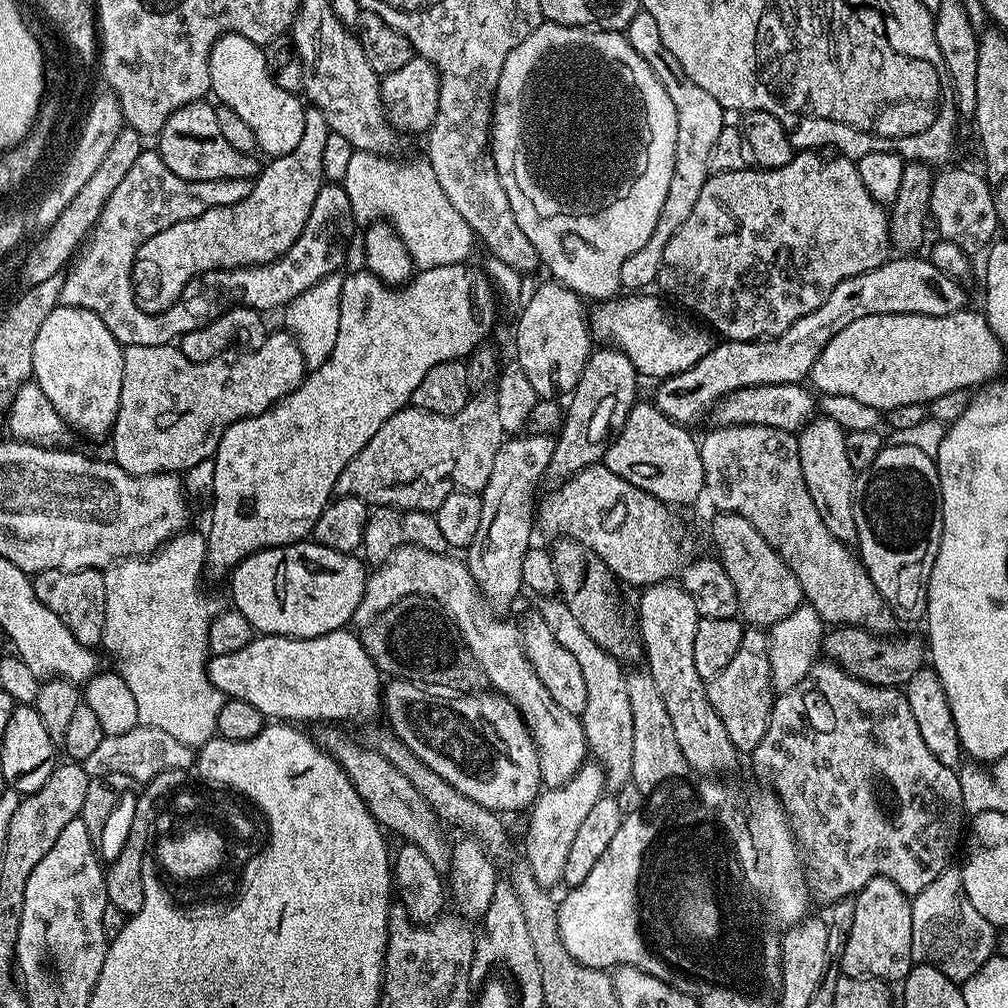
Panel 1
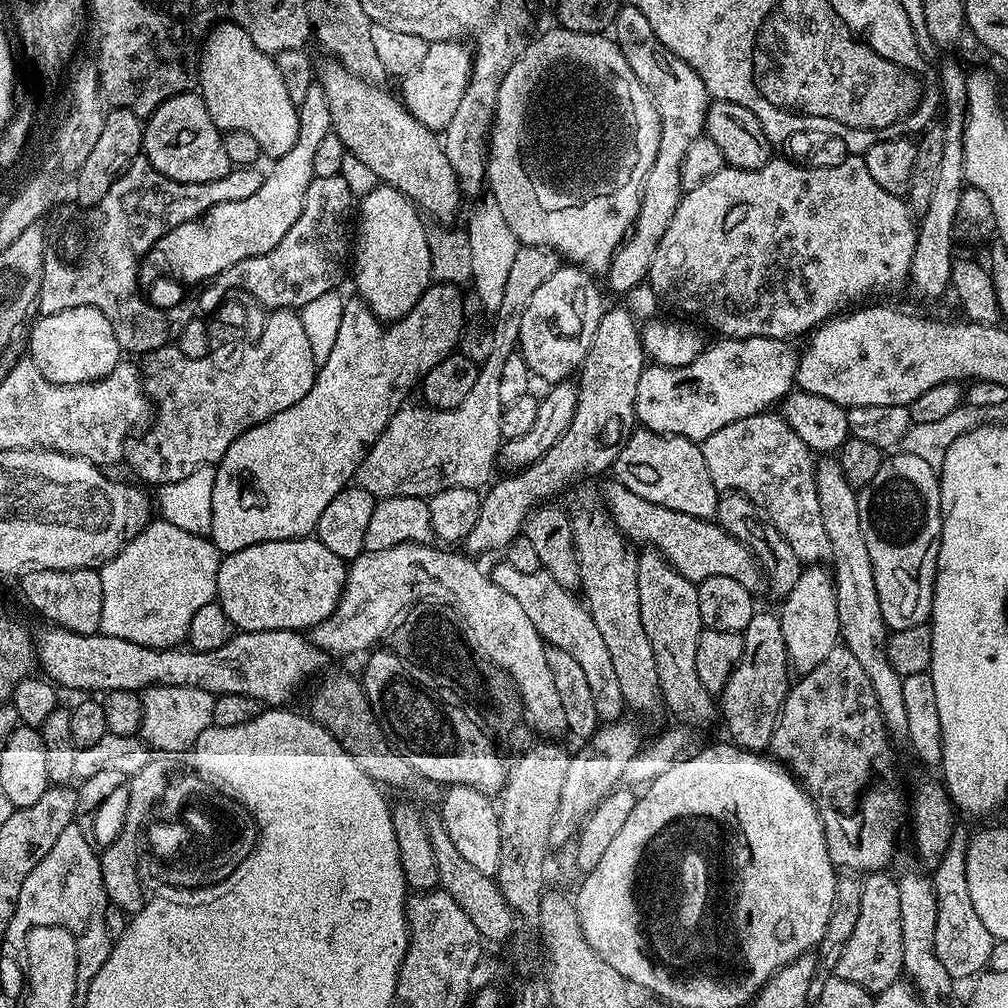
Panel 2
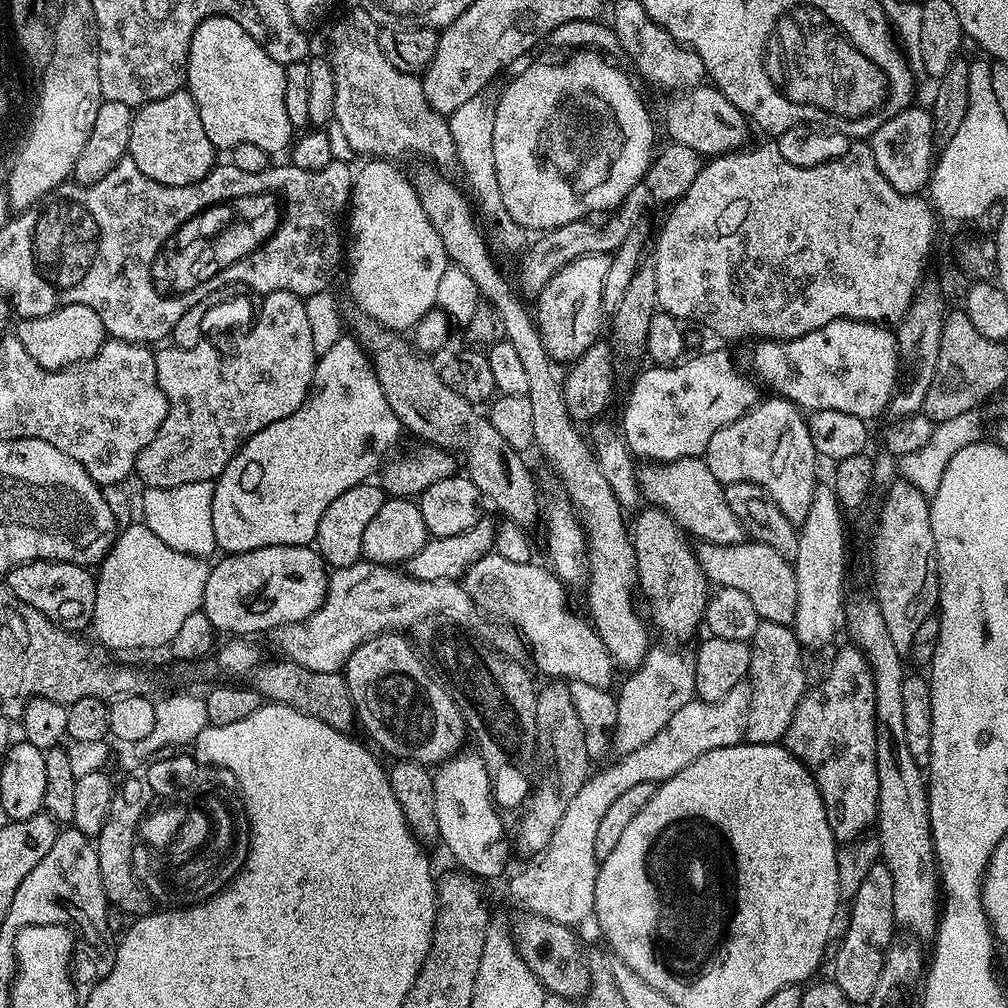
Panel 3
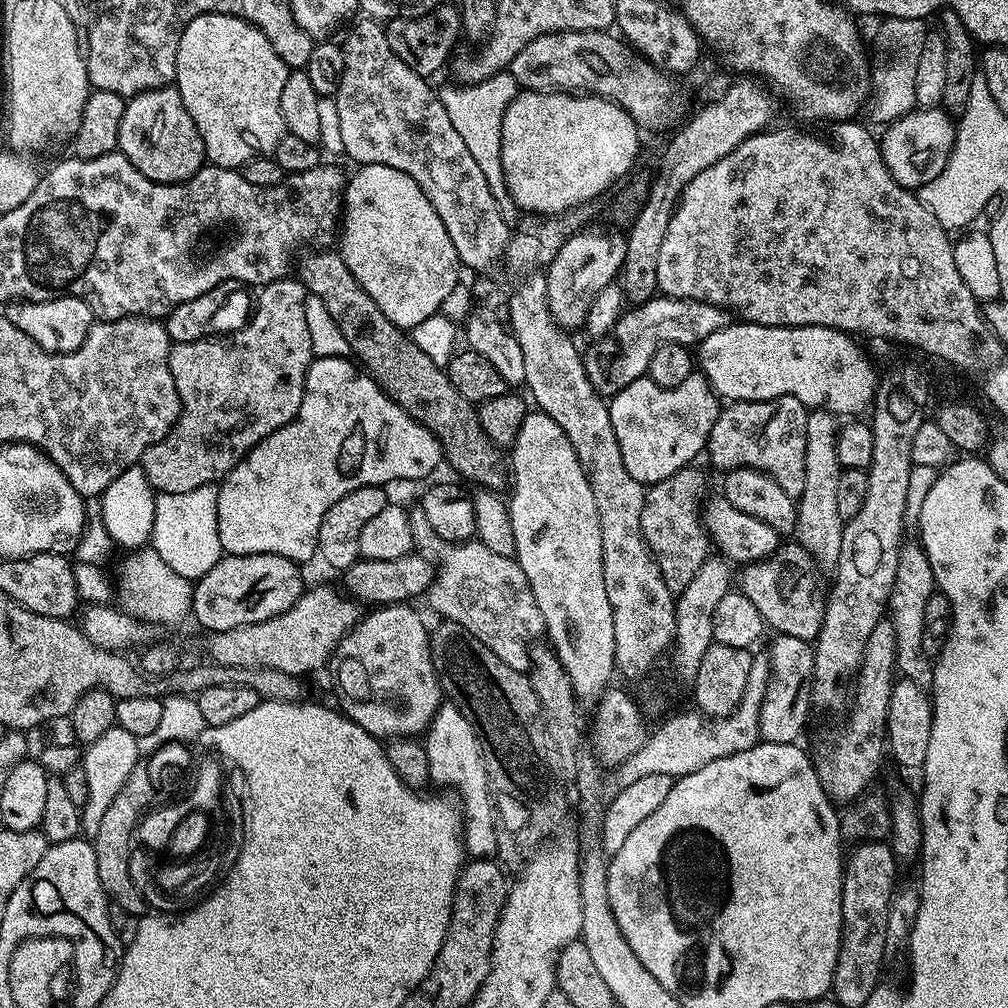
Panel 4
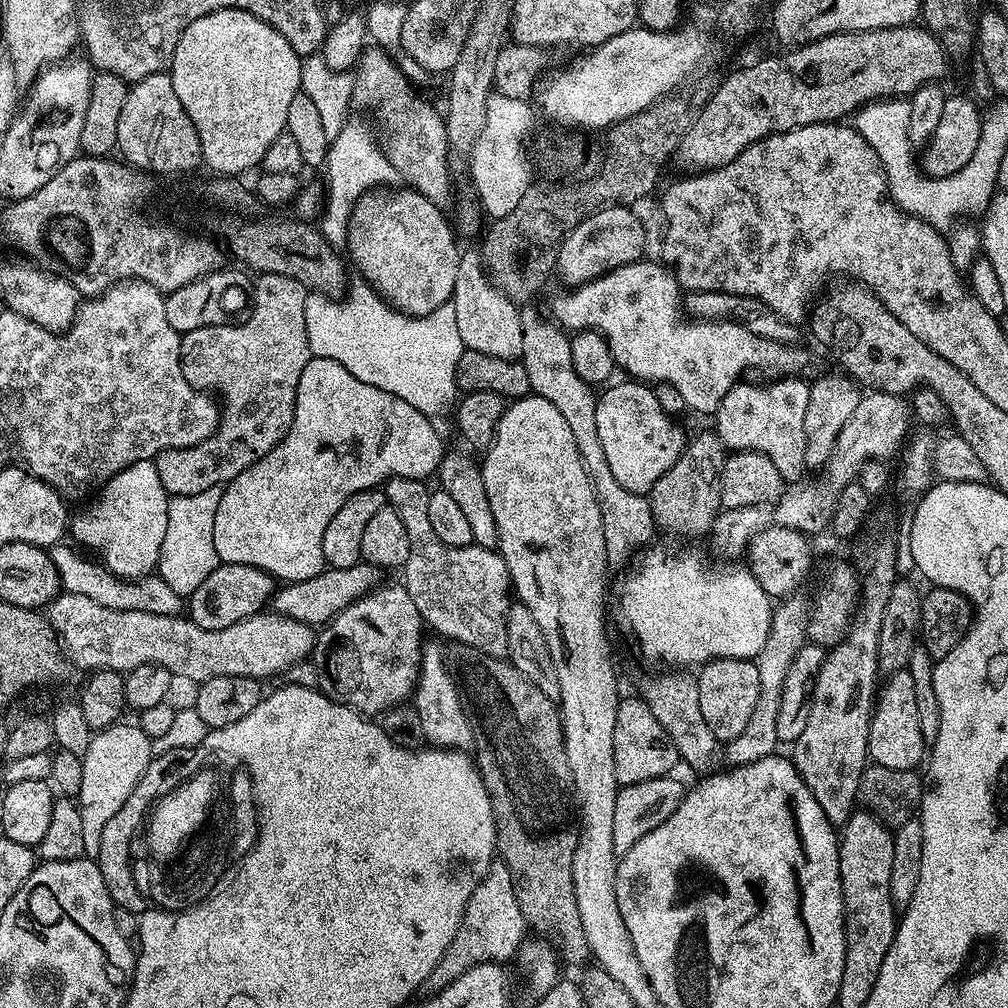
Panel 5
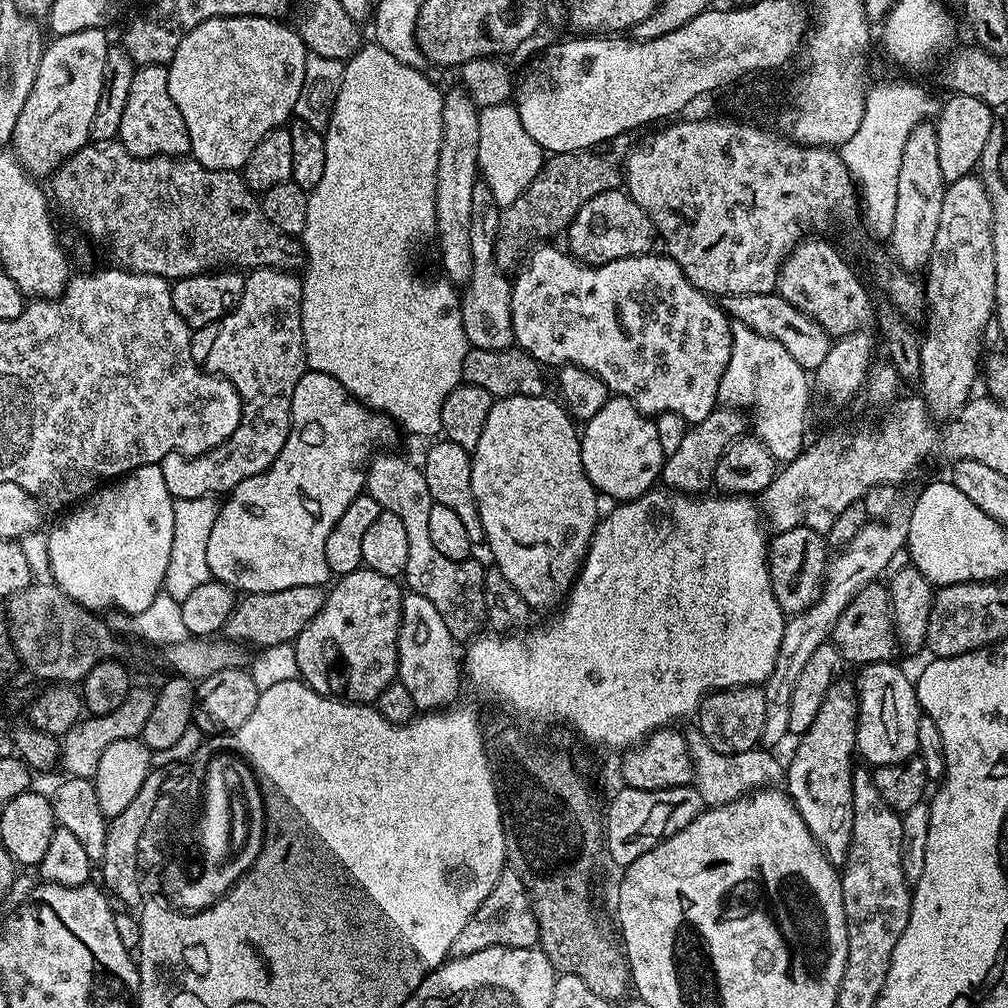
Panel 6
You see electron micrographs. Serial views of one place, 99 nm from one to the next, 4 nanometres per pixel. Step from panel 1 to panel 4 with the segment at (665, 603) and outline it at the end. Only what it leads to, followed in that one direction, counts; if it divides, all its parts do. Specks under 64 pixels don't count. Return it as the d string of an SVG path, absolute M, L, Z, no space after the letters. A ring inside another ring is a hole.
M696 467L683 468L670 474L670 478L651 485L645 491L642 502L642 538L658 566L658 570L662 570L662 578L666 582L666 586L673 594L683 592L686 586L690 586L690 582L694 582L694 578L698 574L698 566L702 566L702 562L706 562L710 555L710 537L707 530L704 529L702 519L702 501L709 491L709 489L707 490L708 480L704 477L703 470Z

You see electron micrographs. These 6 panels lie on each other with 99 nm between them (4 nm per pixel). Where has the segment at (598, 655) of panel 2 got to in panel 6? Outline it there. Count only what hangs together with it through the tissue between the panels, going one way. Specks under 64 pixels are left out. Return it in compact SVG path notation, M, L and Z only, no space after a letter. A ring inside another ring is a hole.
M387 452L373 455L369 460L366 492L374 498L374 502L378 502L381 510L393 512L398 514L398 518L402 518L402 527L406 530L406 539L410 545L406 557L406 570L402 577L403 583L408 583L407 587L411 591L422 594L422 598L430 598L438 614L442 614L442 622L446 622L450 634L456 637L457 641L467 641L481 631L480 623L483 625L486 620L485 565L480 565L476 558L442 558L442 554L434 550L434 542L430 542L430 529L426 526L434 501L426 490L424 473L417 465L415 468L410 461Z

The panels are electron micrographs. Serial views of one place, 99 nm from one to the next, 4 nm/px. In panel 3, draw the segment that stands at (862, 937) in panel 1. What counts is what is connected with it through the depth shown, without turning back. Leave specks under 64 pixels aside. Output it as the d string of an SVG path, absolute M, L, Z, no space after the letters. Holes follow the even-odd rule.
M878 862L870 866L870 874L862 878L862 886L858 886L858 894L851 900L850 907L850 926L843 940L839 941L837 948L840 949L836 952L830 976L836 981L838 990L846 994L848 1001L853 1006L860 1006L867 1005L872 999L886 961L887 950L898 928L894 918L894 878L890 878L890 870L884 863Z

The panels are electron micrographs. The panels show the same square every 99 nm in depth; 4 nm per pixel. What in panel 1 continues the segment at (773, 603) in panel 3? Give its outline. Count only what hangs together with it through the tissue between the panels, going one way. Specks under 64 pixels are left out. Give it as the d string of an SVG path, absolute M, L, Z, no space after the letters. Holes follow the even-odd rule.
M601 462L568 477L545 500L539 501L538 528L551 538L582 542L582 546L594 550L606 562L621 585L643 590L649 584L679 577L689 559L692 536L676 524L672 512L675 511L663 500L638 490L638 486L630 486L626 478L618 478L614 470Z

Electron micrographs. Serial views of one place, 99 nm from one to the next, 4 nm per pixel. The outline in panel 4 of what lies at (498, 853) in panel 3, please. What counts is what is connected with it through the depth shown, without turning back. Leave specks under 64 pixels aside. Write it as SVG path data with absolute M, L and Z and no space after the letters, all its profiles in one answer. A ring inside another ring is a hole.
M444 702L434 714L432 727L428 729L422 743L429 758L429 781L433 785L449 784L460 795L465 853L472 858L495 857L498 821L488 787L488 771L482 758L482 746L478 742L478 734L474 734L474 726L462 718L462 710L458 710L451 702Z

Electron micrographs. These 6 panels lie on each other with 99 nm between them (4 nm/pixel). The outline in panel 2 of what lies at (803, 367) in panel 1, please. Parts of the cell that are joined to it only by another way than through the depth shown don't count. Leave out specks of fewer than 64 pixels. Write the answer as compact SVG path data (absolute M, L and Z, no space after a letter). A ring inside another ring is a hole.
M761 336L741 340L720 338L717 341L717 344L709 343L703 354L686 366L645 367L642 378L638 378L636 399L636 419L643 427L663 436L681 436L687 440L703 442L710 438L710 434L722 430L722 426L730 426L730 422L757 416L760 412L771 409L771 404L779 405L793 391L796 371L800 365L800 352L795 348L795 343Z

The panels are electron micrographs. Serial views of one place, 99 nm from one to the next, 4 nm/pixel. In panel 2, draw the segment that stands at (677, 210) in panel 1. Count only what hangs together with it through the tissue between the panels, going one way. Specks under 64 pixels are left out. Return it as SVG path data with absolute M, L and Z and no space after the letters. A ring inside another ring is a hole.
M630 2L625 3L616 15L614 39L626 62L630 62L630 70L634 70L660 114L660 153L644 183L640 214L620 251L613 256L612 265L606 273L609 286L620 294L626 294L647 281L650 266L654 266L654 254L658 254L658 245L678 210L680 197L685 193L682 170L684 155L694 140L705 135L710 97L702 78L690 65L682 62L674 50L666 50L666 46L658 42L658 34L654 34L646 14L642 14L642 10Z

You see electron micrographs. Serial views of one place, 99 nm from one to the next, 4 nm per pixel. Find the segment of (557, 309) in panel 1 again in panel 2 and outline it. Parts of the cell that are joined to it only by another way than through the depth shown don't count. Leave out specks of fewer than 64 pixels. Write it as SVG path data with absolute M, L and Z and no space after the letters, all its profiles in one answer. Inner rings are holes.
M561 266L549 280L542 283L534 293L528 309L522 317L521 334L518 341L519 355L528 363L528 371L533 377L541 376L549 385L558 384L575 377L580 365L584 363L586 354L594 342L594 334L598 330L598 322L604 316L606 303L600 288L596 285L597 277L584 271L580 266Z

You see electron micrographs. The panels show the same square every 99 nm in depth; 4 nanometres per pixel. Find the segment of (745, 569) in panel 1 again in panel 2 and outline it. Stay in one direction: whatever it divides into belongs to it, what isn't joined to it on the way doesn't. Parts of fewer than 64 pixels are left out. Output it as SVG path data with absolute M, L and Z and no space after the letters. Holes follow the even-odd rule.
M726 492L717 499L715 523L720 525L726 534L738 538L754 554L754 558L760 564L763 579L772 587L772 592L777 598L783 598L794 590L794 585L798 583L798 578L802 571L802 565L798 554L794 554L794 549L782 534L767 520L764 513L756 507L754 501L746 498L740 492Z

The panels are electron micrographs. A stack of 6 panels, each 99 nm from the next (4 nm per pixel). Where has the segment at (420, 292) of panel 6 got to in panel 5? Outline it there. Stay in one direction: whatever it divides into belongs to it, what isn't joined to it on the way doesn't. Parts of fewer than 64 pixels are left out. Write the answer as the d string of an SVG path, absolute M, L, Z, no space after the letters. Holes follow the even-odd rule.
M350 120L342 134L330 141L324 174L328 184L326 183L318 229L333 246L343 245L347 241L348 223L355 203L366 193L387 187L386 184L396 182L398 178L394 166L390 165L388 156L377 140L375 142L369 128L356 120ZM365 282L349 283L346 291L339 298L309 294L306 298L306 338L308 350L312 356L330 358L338 362L338 366L346 366L358 382L366 382L366 386L374 386L378 390L386 390L386 394L394 394L394 398L402 398L402 402L410 402L414 410L429 418L437 418L444 411L451 409L458 400L456 386L456 367L458 358L466 351L462 342L462 334L458 334L458 326L450 322L448 304L438 306L433 313L425 316L408 316L399 312Z

